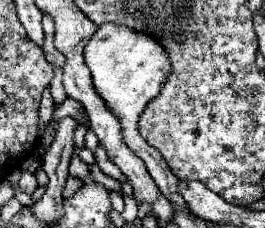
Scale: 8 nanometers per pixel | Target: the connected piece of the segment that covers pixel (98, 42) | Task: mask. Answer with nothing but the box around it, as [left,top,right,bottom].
[84,24,188,210]

